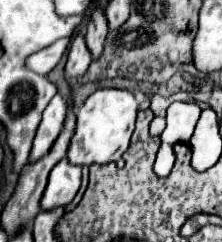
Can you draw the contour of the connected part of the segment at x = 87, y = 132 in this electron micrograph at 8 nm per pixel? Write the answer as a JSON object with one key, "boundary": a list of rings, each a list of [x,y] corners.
{"boundary":[[[116,88],[96,90],[86,98],[82,108],[76,112],[76,130],[68,148],[68,162],[74,166],[92,166],[92,164],[108,164],[124,154],[128,148],[134,122],[136,122],[138,102],[134,94]]]}

